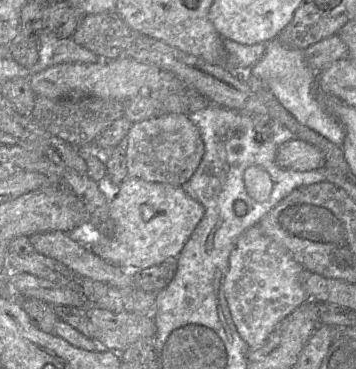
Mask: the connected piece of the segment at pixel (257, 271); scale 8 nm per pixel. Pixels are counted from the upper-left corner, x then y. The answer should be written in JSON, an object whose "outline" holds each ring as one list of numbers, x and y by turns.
{"outline":[[256,224,247,229,237,240,229,258,229,270,223,288,232,321,236,330,250,350,260,347,277,325,307,300,301,283,305,269,296,262,289,251,266,235]]}

